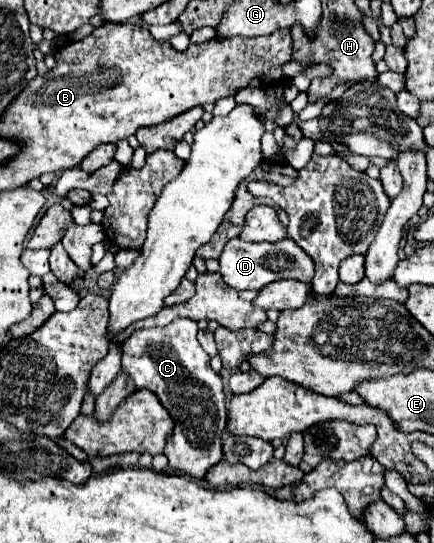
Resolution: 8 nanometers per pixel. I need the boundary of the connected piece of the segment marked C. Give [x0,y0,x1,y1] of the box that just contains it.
[122,318,226,482]

